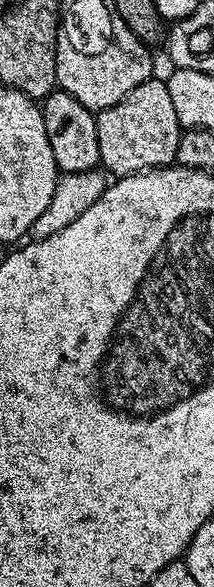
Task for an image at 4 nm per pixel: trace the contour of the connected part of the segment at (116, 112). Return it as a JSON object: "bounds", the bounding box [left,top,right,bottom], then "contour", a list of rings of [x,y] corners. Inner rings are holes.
{"bounds":[95,79,181,178],"contour":[[[152,79],[133,87],[121,103],[98,110],[95,122],[99,160],[102,168],[116,178],[148,169],[162,169],[175,161],[181,126],[177,111],[173,111],[173,98],[169,96],[166,80]]]}

